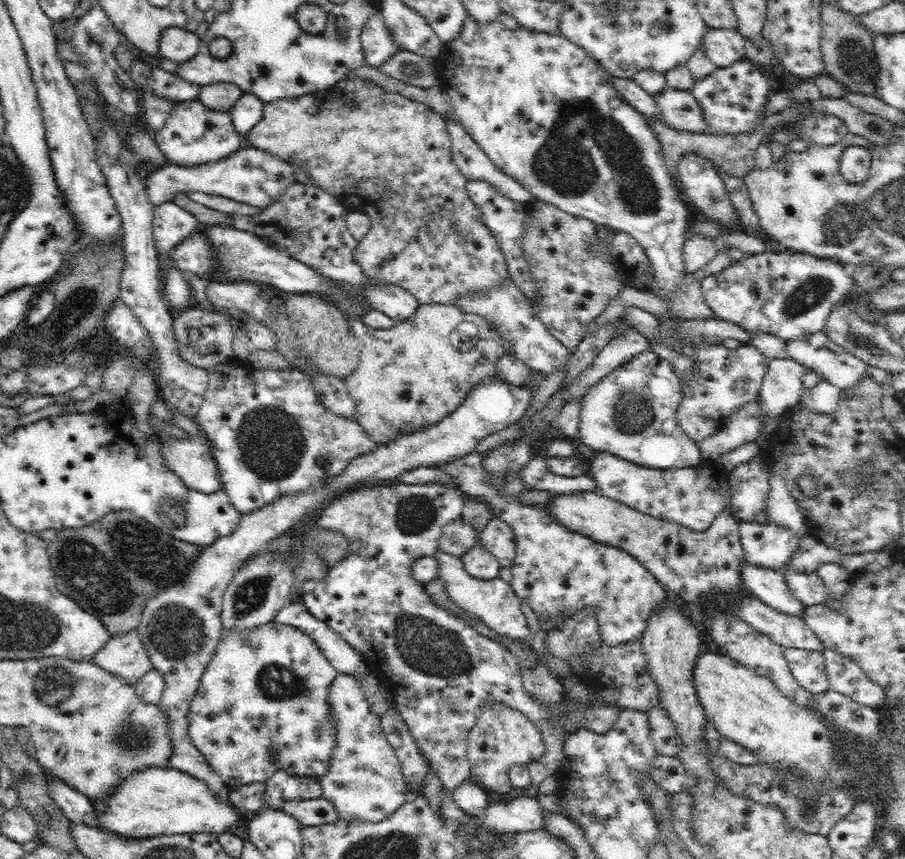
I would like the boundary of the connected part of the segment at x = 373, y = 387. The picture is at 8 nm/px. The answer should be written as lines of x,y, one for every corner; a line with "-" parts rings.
426,304
420,305
412,319
405,322
396,322
389,330
373,330
358,319
350,319
346,315
351,332
362,346
359,364
352,374
345,379
350,396
355,402
355,415
360,426
376,445
390,443
399,436
404,426
427,427
448,416
456,410
468,393
483,380
497,377
496,366
499,358
512,352
508,341
502,339
500,331
488,324
480,315
474,315
472,324
479,331
478,342
474,344
474,354
458,354
458,346
450,340
452,330
464,322
466,314
456,304

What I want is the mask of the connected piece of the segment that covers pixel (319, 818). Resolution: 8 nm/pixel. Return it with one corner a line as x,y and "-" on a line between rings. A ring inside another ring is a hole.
323,797
294,798
284,802
284,808
281,810
296,818
301,826
319,826
339,820
333,803

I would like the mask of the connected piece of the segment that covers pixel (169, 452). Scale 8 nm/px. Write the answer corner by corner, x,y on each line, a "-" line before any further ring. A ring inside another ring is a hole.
199,433
188,439
161,441
164,465
174,471
193,491
212,494
222,489
219,470
206,438

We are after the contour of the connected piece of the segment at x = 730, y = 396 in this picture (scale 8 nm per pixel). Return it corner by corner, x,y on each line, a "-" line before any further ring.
685,343
674,350
695,362
690,384
681,382
683,398
676,417
688,438
698,444
724,428
732,413
757,399
770,358
748,343
734,350
710,343
698,347

